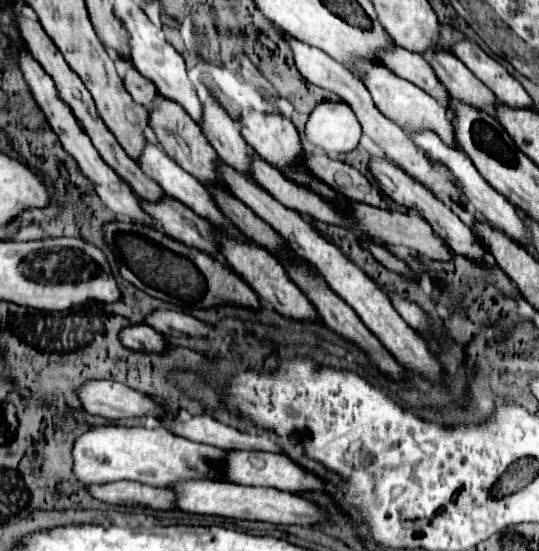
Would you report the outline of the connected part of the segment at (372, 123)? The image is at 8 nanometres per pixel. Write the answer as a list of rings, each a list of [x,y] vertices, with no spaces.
[[[287,36],[287,42],[291,44],[293,48],[293,56],[295,56],[295,62],[297,62],[297,68],[299,72],[303,74],[303,78],[307,78],[311,84],[319,86],[319,88],[325,88],[329,92],[335,92],[339,94],[351,108],[353,112],[357,114],[357,120],[361,122],[363,126],[363,132],[379,146],[379,150],[397,166],[401,166],[401,170],[405,170],[411,178],[415,178],[419,184],[423,184],[427,190],[431,190],[437,198],[441,200],[451,200],[453,204],[461,206],[463,210],[467,208],[467,198],[463,198],[463,192],[459,190],[455,178],[451,178],[451,174],[447,174],[447,170],[443,170],[443,166],[435,166],[435,162],[431,162],[431,158],[427,158],[427,154],[423,154],[423,150],[419,150],[419,146],[415,146],[411,142],[411,138],[407,138],[407,134],[395,124],[391,122],[389,118],[385,118],[377,106],[373,104],[371,100],[371,94],[369,90],[363,86],[363,82],[359,78],[355,78],[349,70],[345,70],[343,66],[339,66],[335,60],[331,60],[325,52],[317,50],[317,48],[311,48],[291,36]]]

